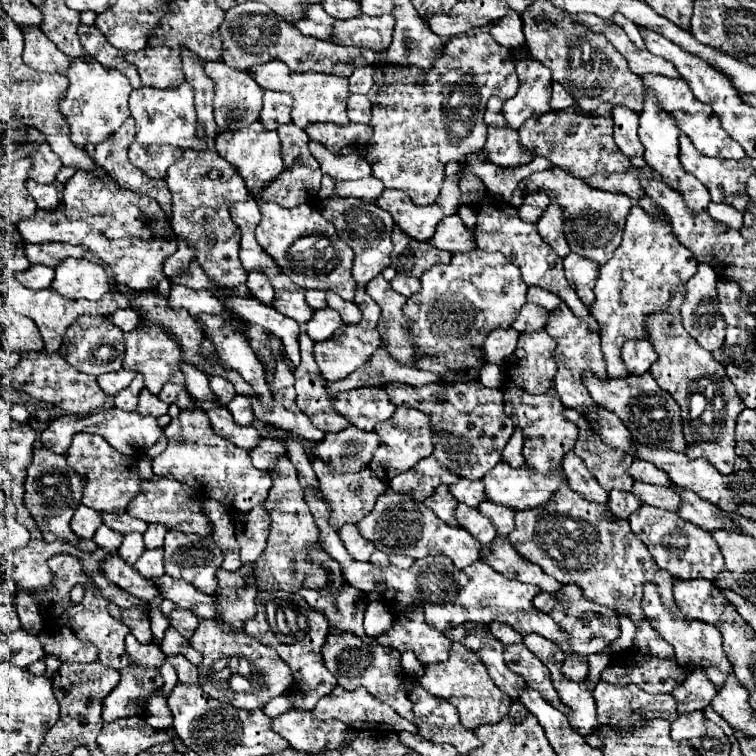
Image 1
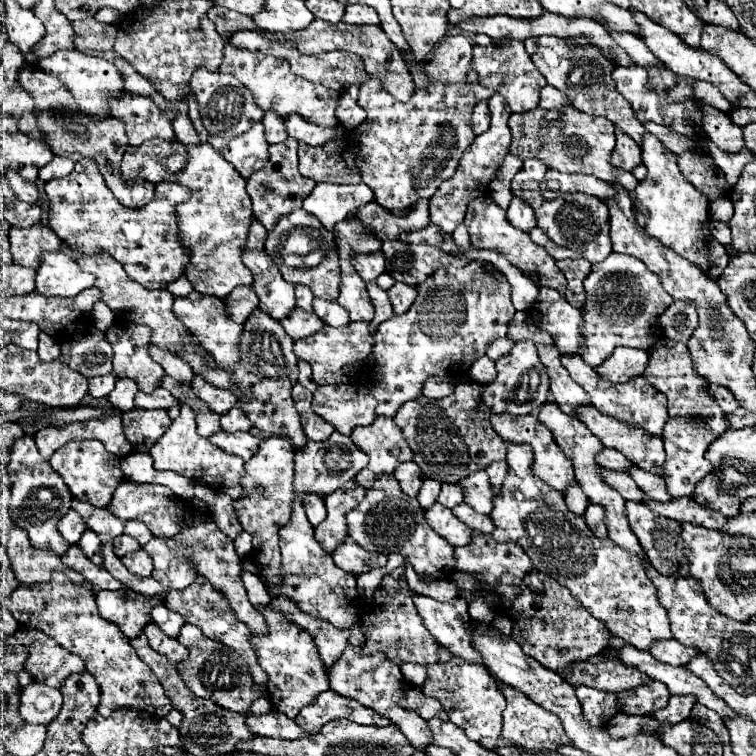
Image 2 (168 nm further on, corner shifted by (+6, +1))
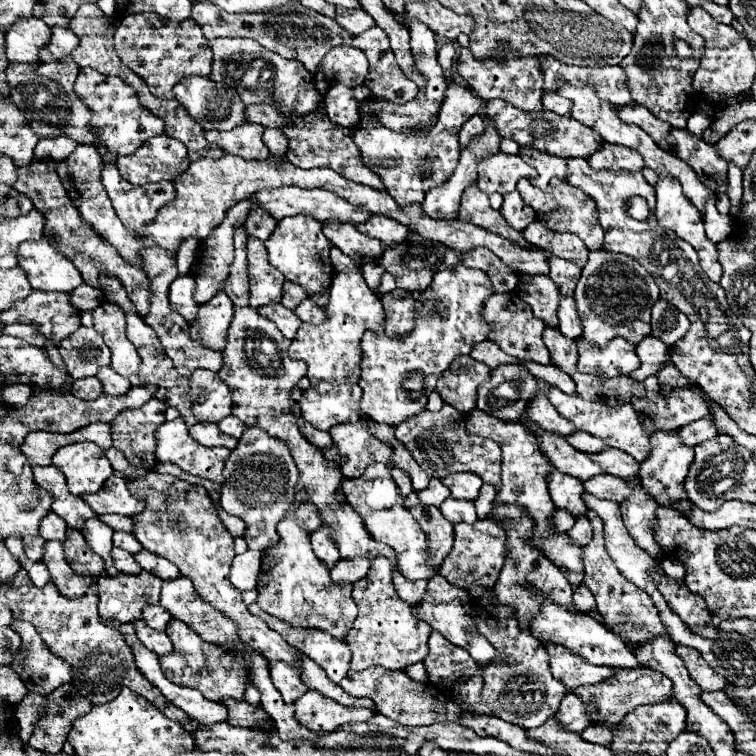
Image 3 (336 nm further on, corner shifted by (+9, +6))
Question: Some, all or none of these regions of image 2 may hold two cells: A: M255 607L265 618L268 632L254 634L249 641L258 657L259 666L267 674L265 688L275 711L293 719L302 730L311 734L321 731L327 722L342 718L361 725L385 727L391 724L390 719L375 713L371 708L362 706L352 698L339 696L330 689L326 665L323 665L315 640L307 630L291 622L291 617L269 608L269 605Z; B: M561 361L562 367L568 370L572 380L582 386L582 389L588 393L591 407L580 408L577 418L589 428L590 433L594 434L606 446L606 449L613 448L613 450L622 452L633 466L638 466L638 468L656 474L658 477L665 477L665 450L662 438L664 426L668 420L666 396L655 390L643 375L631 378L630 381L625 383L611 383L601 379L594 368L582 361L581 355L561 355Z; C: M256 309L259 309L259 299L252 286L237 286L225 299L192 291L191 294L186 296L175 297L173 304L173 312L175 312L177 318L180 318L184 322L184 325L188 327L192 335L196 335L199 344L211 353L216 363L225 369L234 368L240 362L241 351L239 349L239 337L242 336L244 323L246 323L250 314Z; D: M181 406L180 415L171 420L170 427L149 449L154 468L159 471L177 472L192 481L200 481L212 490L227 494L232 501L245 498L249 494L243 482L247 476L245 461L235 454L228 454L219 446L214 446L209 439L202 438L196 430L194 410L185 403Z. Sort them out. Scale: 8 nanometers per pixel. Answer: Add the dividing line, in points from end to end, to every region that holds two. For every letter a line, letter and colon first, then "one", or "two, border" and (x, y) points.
A: two, border (329, 689), (320, 693), (292, 718)
B: two, border (591, 407), (593, 406), (620, 421), (641, 427), (661, 439)
C: two, border (224, 299), (223, 310), (230, 318), (242, 325)
D: one

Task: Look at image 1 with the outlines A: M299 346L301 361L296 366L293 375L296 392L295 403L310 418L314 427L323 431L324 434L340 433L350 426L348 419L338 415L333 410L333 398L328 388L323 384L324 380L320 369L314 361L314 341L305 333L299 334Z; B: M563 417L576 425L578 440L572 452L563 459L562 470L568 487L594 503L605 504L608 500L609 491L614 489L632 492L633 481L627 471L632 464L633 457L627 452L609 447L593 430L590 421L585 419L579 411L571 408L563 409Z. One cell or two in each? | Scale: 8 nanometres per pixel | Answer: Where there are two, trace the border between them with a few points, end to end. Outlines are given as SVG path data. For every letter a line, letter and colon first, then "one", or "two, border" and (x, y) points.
A: one
B: two, border (573, 450), (584, 467), (608, 492)

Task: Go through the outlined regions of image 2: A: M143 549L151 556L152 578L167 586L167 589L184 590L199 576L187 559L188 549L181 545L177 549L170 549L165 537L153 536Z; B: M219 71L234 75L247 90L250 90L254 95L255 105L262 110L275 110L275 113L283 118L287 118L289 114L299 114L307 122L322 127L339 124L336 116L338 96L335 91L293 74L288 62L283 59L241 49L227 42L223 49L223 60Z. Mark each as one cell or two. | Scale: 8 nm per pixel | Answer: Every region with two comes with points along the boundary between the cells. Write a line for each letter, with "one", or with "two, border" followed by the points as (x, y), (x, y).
A: one
B: one

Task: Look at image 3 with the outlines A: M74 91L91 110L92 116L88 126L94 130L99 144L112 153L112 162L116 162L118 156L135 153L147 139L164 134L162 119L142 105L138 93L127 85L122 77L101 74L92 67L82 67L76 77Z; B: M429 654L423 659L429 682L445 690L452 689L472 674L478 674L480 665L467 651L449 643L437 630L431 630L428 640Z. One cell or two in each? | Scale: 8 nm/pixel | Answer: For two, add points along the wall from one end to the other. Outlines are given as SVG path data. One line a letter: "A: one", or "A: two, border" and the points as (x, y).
A: one
B: one

